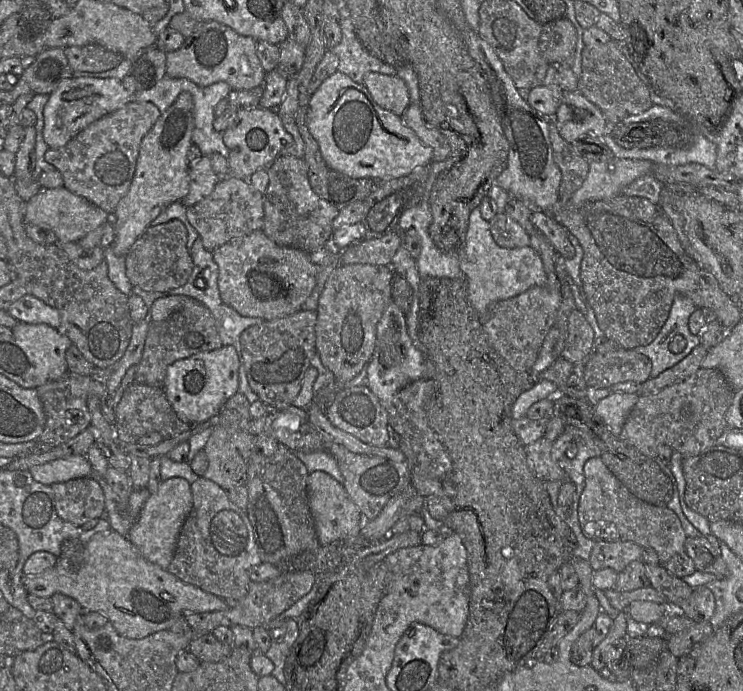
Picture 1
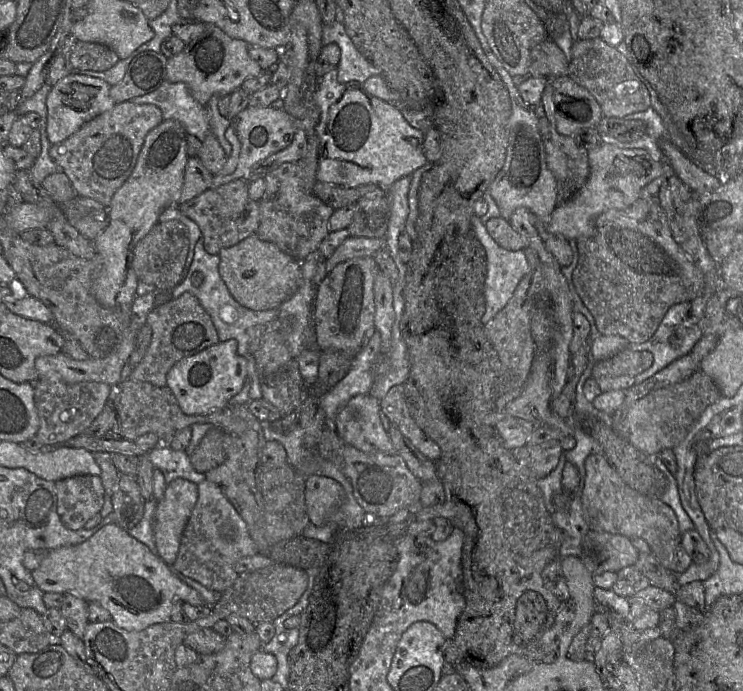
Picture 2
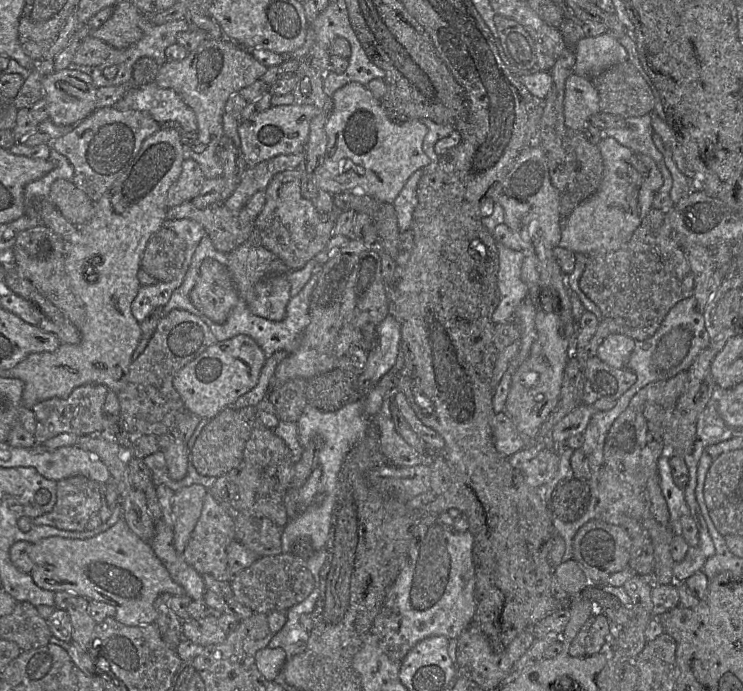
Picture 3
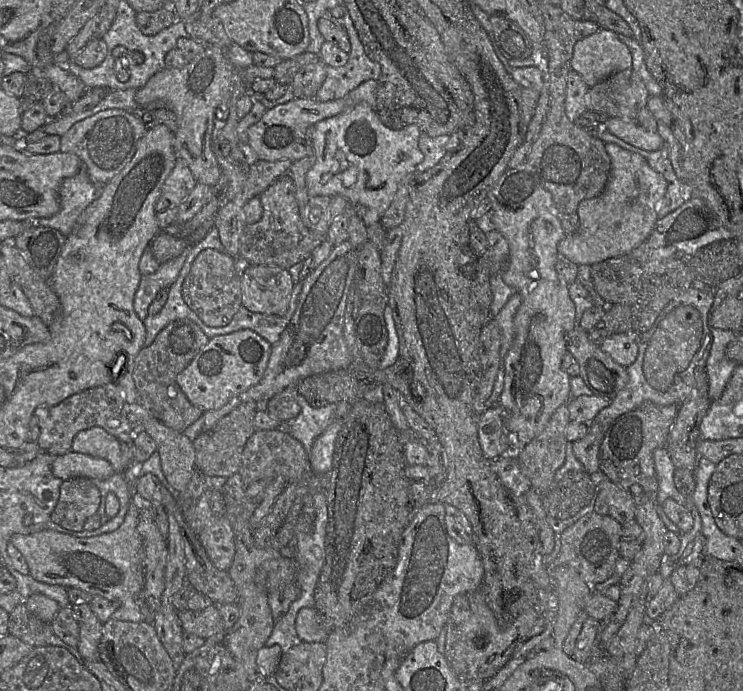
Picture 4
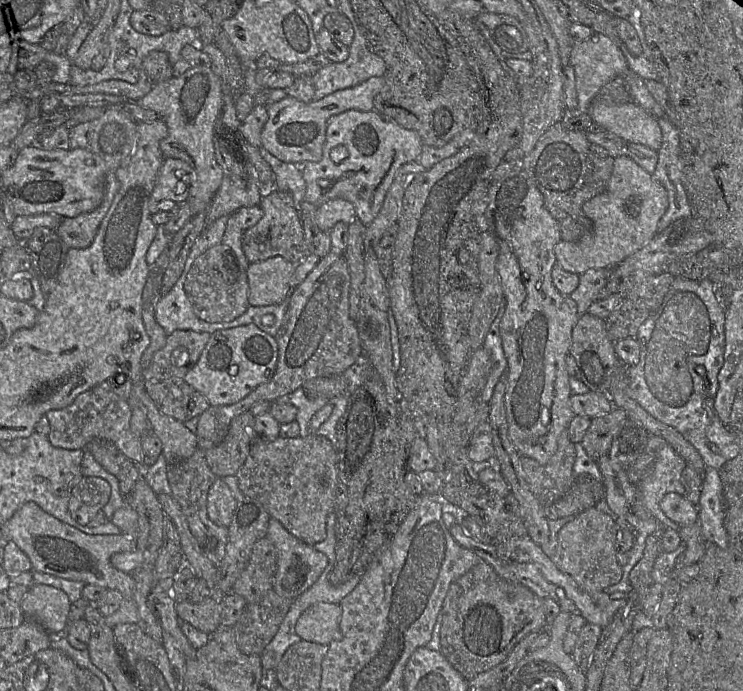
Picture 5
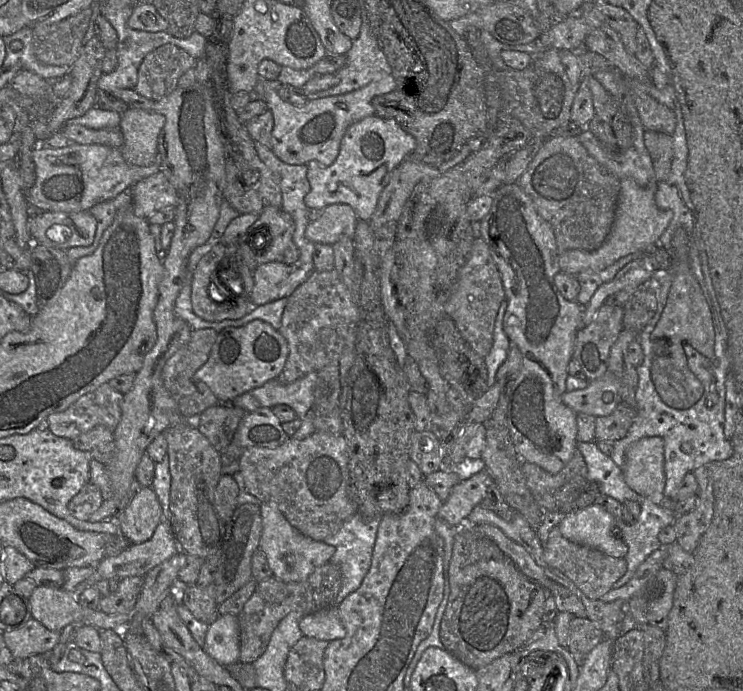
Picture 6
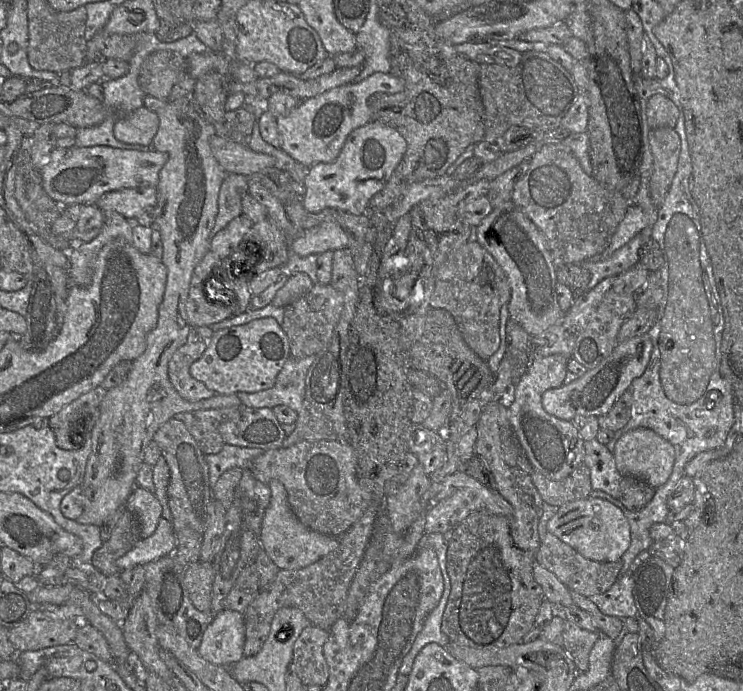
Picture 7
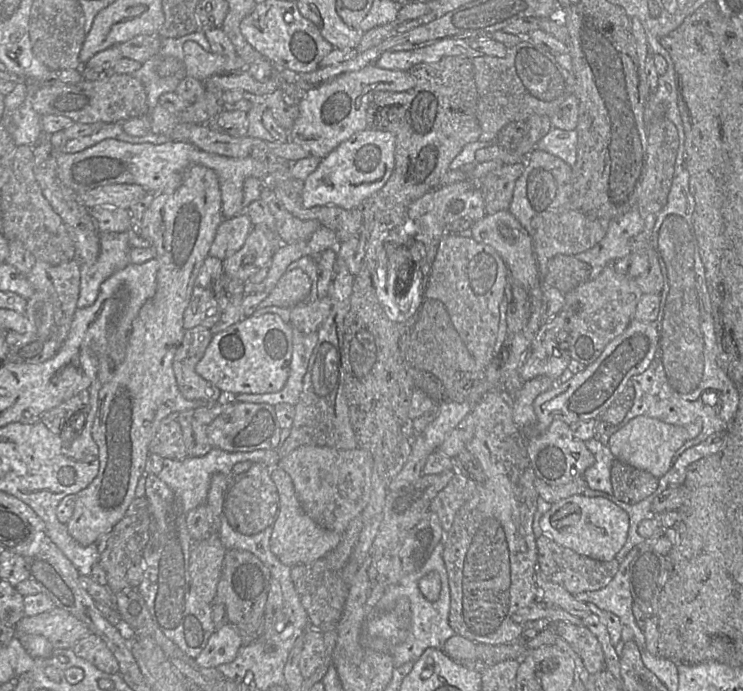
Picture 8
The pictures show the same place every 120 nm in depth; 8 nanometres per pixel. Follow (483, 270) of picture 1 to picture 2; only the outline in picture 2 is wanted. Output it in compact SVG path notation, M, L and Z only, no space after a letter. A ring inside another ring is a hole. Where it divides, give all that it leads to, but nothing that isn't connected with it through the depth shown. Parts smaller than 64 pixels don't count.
M476 214L471 218L471 227L486 250L487 275L484 285L486 310L482 317L482 323L486 325L512 298L518 284L529 272L529 263L524 250L511 251L501 247L489 234L485 223Z

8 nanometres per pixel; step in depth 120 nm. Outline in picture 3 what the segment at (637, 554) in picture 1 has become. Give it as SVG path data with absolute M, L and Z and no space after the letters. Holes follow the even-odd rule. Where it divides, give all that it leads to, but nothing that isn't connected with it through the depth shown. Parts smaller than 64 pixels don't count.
M592 519L584 524L573 539L573 559L579 564L590 585L600 586L614 573L629 567L632 538L621 526Z

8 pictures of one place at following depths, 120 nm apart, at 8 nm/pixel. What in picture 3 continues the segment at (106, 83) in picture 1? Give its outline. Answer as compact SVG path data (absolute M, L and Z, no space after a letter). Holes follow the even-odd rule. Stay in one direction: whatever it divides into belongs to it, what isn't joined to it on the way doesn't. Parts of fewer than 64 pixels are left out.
M70 70L53 71L42 79L44 98L48 105L48 119L56 125L79 124L92 114L96 108L97 87L92 78L82 72Z

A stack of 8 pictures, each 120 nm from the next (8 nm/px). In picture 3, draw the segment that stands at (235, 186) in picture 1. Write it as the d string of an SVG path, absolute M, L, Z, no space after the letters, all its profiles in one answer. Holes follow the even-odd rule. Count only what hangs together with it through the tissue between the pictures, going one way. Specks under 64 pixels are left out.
M191 202L168 208L166 220L190 219L200 223L216 250L228 254L249 240L255 215L246 208L231 211L224 202L214 203L204 209L196 208Z

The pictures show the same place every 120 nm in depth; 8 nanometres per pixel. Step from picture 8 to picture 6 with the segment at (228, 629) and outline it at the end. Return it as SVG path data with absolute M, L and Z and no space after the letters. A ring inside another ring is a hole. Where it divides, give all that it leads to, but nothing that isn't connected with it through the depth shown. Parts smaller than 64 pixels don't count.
M218 615L209 624L202 647L204 651L222 666L229 667L239 662L239 624L237 616Z

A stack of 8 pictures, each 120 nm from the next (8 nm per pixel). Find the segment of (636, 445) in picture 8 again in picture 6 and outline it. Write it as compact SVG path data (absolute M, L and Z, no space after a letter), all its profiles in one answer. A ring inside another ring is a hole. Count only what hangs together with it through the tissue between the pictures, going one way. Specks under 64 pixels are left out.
M657 436L644 437L626 451L622 467L631 489L653 503L674 511L674 498L664 495L664 441Z

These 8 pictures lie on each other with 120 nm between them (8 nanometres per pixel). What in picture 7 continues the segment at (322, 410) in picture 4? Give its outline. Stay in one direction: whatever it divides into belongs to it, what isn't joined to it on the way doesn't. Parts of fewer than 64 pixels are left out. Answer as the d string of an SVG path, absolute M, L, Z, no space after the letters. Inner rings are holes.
M316 355L300 359L290 357L271 388L254 393L239 392L236 396L247 407L274 408L285 405L298 412L305 397L306 376L315 358Z

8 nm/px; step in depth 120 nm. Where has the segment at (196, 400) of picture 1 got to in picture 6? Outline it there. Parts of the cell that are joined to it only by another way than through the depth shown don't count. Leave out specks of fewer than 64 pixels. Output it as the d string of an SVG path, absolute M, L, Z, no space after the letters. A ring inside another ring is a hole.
M254 320L242 327L227 327L217 332L206 362L193 378L204 383L219 403L231 403L238 396L276 380L287 357L288 345L279 331L264 321Z

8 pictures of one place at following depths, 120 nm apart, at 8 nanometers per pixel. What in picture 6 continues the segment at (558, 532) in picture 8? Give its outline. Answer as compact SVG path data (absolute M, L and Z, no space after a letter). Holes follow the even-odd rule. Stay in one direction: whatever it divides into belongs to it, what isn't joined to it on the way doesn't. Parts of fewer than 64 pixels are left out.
M592 504L583 509L568 513L558 527L565 538L575 543L595 548L615 558L624 558L628 547L621 538L613 536L612 529L615 525L616 520L612 514L600 505Z

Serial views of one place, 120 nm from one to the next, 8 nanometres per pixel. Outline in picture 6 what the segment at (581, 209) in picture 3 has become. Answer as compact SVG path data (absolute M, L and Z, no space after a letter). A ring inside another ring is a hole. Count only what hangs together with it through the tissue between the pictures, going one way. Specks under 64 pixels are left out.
M631 178L620 180L620 196L615 220L606 240L596 250L570 249L560 253L559 265L561 271L574 276L585 270L601 271L622 257L636 252L645 254L652 247L658 246L658 240L668 227L673 212L671 210L661 210L657 207L654 191L638 185Z

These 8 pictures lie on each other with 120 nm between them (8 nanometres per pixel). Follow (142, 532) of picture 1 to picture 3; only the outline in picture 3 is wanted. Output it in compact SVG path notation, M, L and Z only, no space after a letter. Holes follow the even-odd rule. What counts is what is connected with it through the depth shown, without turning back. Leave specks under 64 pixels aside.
M200 484L176 491L172 500L173 545L182 555L201 515L208 489Z

